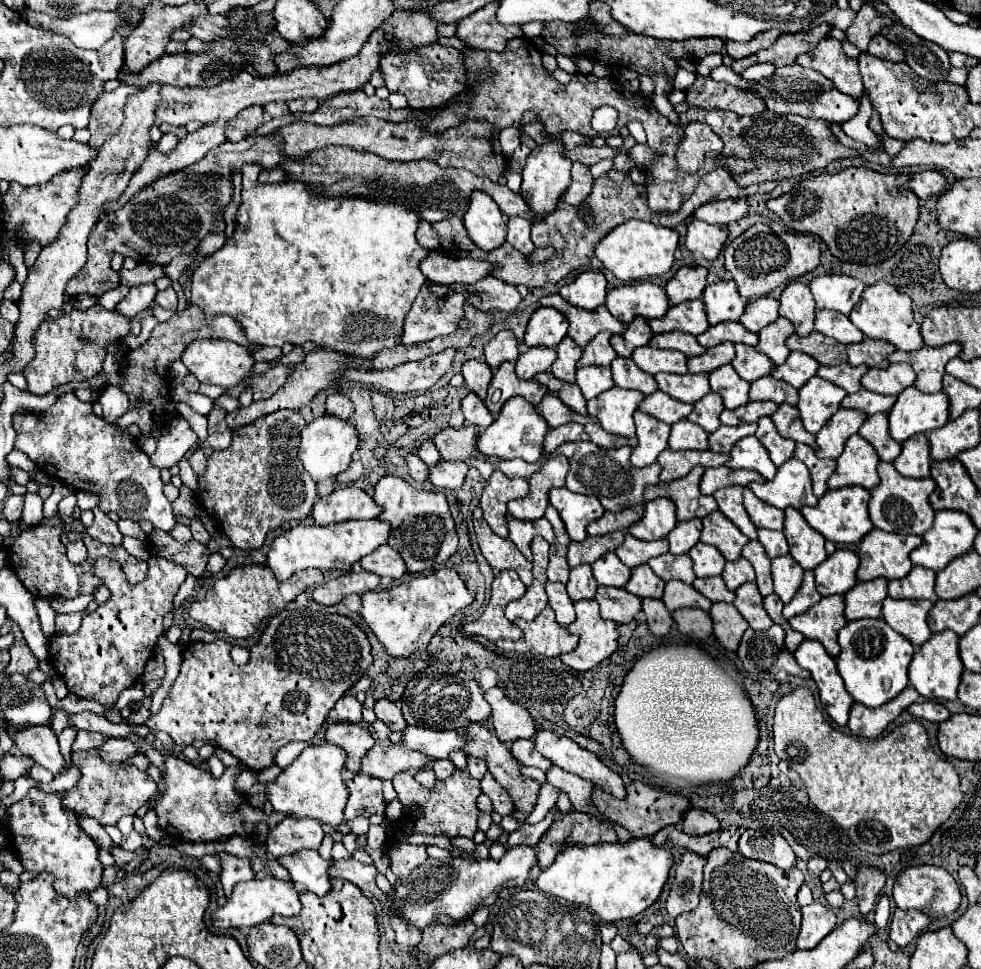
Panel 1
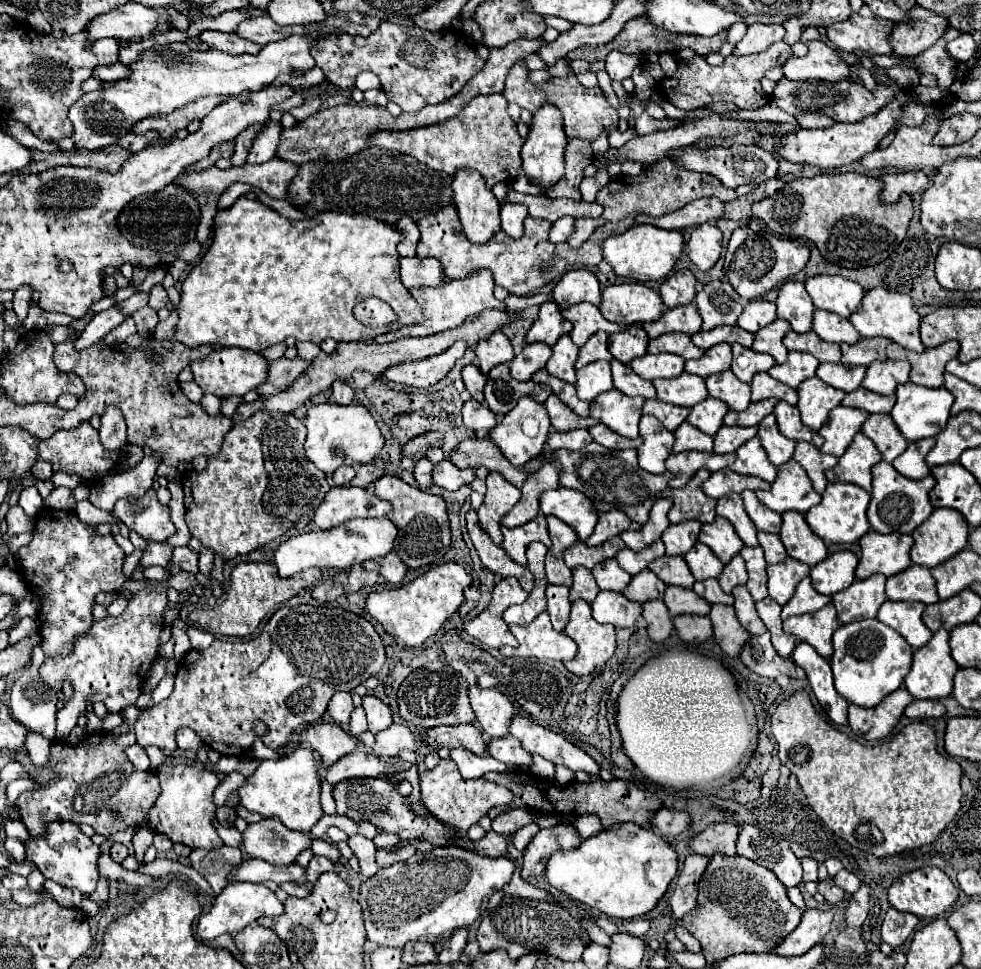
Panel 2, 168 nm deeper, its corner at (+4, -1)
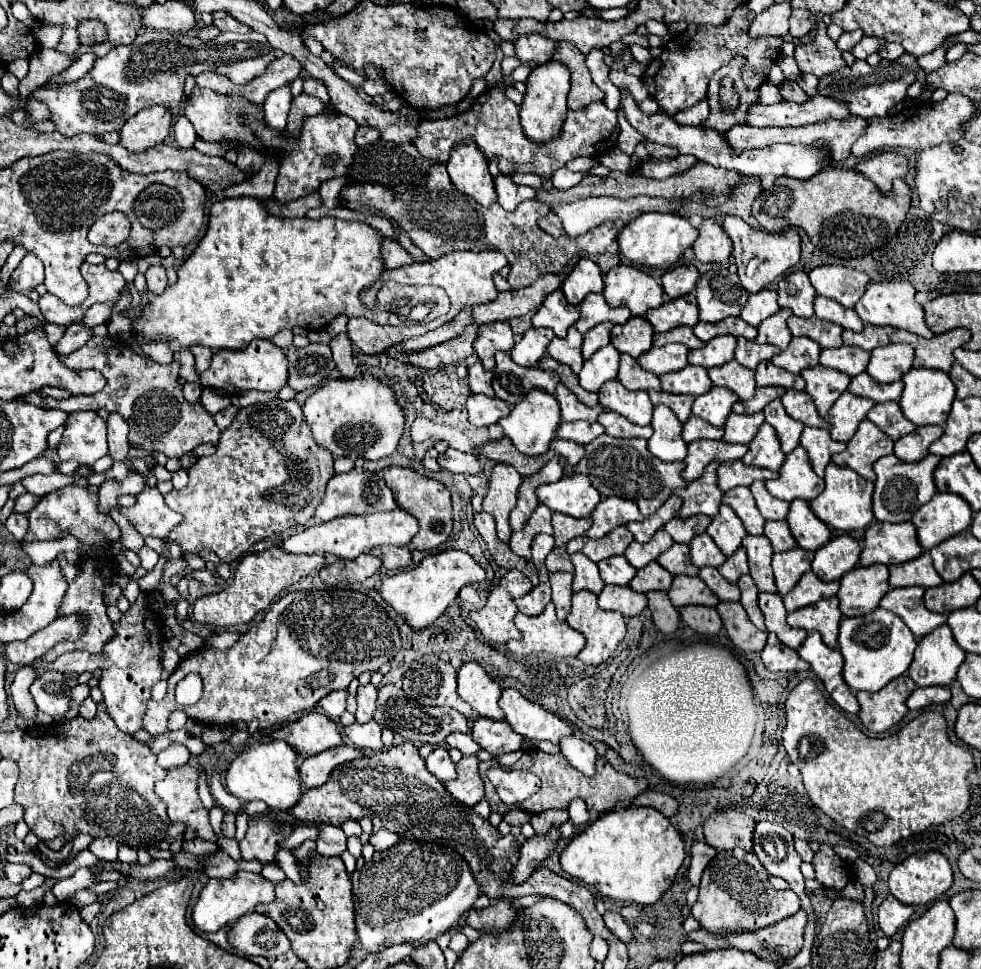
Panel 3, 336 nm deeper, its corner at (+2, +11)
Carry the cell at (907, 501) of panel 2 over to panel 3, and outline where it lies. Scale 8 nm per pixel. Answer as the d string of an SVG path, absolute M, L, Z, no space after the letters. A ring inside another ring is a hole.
M894 454L882 456L874 462L876 472L876 486L874 486L874 516L882 522L904 522L910 520L912 514L926 504L936 494L934 484L934 470L942 458L936 454L928 454L918 462L904 462Z

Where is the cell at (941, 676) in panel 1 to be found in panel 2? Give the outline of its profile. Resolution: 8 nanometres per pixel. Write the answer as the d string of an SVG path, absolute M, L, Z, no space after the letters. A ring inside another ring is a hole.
M938 630L926 646L914 652L912 668L904 680L914 698L942 700L952 694L952 678L958 664L950 656L948 638L950 634L946 630Z

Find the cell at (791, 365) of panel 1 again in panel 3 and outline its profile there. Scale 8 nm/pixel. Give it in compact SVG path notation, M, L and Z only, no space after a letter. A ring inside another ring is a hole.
M800 336L800 338L792 338L790 346L780 354L776 354L770 362L792 374L800 374L804 368L816 366L818 356L820 356L820 346L814 340Z

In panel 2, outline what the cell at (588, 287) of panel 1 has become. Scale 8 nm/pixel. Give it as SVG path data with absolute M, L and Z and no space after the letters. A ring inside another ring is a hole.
M572 270L564 274L562 280L554 286L552 296L560 308L574 306L580 302L600 306L600 282L590 270Z

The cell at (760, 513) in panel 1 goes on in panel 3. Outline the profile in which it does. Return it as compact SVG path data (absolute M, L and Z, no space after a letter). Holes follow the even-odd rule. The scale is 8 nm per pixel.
M754 482L752 486L750 486L750 490L752 490L752 494L754 494L754 498L756 498L756 504L758 504L758 510L762 512L762 516L766 518L766 520L786 520L786 516L788 516L788 502L784 502L784 500L778 500L778 498L774 498L768 490L766 490L766 486L764 486L764 482Z

